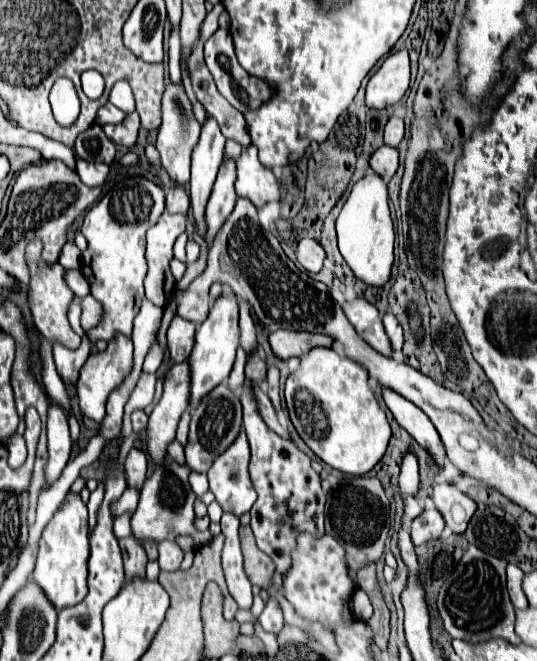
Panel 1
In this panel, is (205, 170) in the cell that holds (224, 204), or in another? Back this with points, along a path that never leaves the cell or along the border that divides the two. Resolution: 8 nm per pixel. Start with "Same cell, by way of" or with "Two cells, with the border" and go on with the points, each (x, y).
Two cells, with the border (203, 238), (205, 233), (205, 206), (208, 204), (209, 194), (212, 194), (220, 167), (226, 158)

